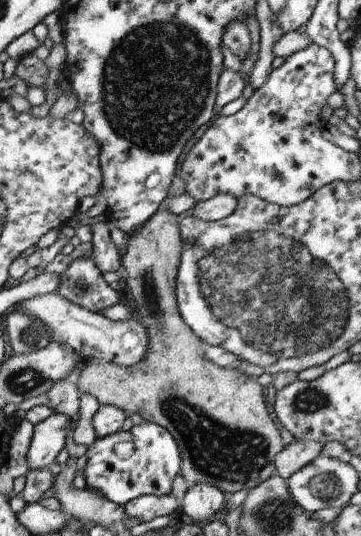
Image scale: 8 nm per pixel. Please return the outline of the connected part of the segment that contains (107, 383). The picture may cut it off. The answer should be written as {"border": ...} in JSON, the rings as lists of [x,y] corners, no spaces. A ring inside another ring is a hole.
{"border":[[[160,207],[160,209],[143,226],[141,226],[139,230],[130,235],[131,237],[129,239],[128,249],[126,249],[126,253],[121,257],[121,271],[124,277],[123,284],[127,284],[128,289],[130,289],[130,295],[132,295],[132,299],[134,299],[134,303],[136,305],[135,317],[146,328],[146,333],[149,339],[147,352],[145,353],[143,360],[140,360],[134,365],[124,366],[118,365],[113,361],[104,361],[104,359],[94,358],[86,361],[84,368],[77,371],[78,375],[75,377],[75,382],[80,394],[86,393],[86,395],[92,395],[92,397],[96,397],[98,403],[100,404],[110,404],[111,406],[116,406],[124,411],[138,413],[138,415],[141,415],[145,421],[157,423],[164,429],[167,429],[178,444],[178,449],[180,450],[181,455],[180,474],[183,476],[188,485],[204,482],[214,485],[214,487],[223,491],[224,494],[233,494],[236,491],[240,491],[240,489],[250,489],[256,487],[272,476],[272,473],[274,473],[274,470],[276,469],[276,454],[280,453],[280,450],[284,449],[285,445],[284,442],[282,442],[282,437],[280,436],[281,427],[274,418],[271,407],[265,401],[262,386],[258,380],[252,379],[248,374],[245,374],[241,370],[223,368],[222,366],[215,364],[213,361],[210,361],[205,354],[206,343],[188,327],[188,324],[184,321],[184,318],[179,312],[175,291],[176,276],[178,273],[178,266],[182,251],[182,240],[179,234],[179,223],[176,221],[176,216],[177,215],[170,213],[163,207]]]}

